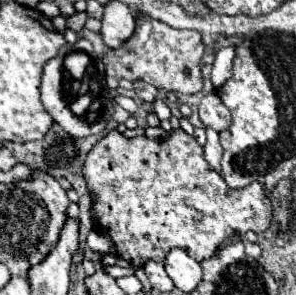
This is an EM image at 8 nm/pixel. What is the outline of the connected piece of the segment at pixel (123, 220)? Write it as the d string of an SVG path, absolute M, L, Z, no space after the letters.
M182 128L174 130L168 138L150 140L148 136L124 138L118 130L102 138L84 162L82 174L96 198L94 214L98 228L102 228L114 242L114 254L132 262L134 266L144 266L148 260L162 262L172 248L182 248L188 256L202 262L214 256L226 238L242 236L248 230L260 234L270 226L272 220L272 200L264 192L262 182L252 182L246 188L230 188L224 178L212 170L204 158L202 146L194 136L186 134Z

